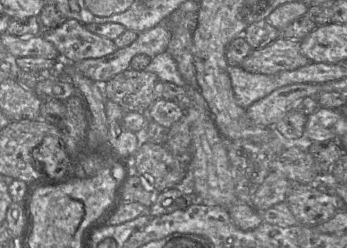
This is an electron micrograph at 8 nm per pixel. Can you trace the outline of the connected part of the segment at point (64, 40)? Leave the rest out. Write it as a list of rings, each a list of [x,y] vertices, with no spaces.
[[[75,19],[43,31],[42,37],[55,46],[62,59],[70,62],[105,57],[118,49],[113,40],[90,32]]]

